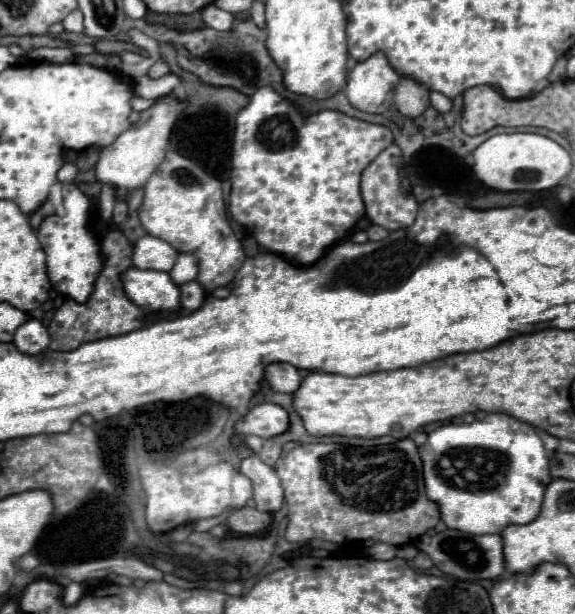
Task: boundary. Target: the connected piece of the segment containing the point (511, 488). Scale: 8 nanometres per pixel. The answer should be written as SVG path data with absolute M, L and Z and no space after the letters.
M487 414L483 420L471 424L443 424L419 446L419 456L423 462L427 498L439 506L441 520L447 528L467 534L499 534L503 526L533 522L541 510L545 488L551 482L549 458L535 428L509 414Z

